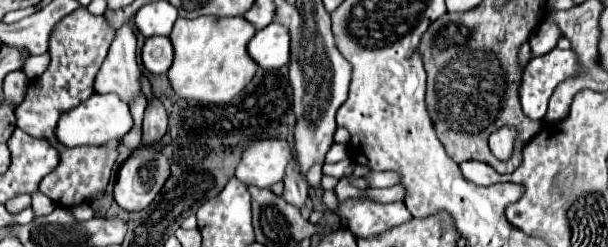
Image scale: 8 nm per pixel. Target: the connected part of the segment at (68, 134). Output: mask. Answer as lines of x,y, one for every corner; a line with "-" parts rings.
93,94
89,100
79,104
77,108
65,112
57,124
57,138
73,148
73,146
83,146
83,144
111,144
123,138
133,126
133,116
129,110
129,104
119,100
117,94

